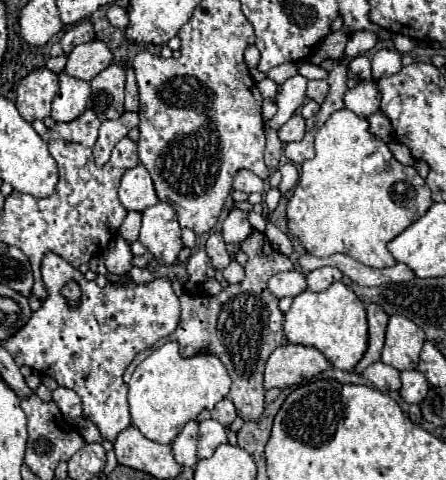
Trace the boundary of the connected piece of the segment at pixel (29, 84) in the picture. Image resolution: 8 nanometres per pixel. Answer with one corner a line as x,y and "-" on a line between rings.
48,68
30,72
18,84
16,108
26,122
44,120
50,116
50,104
58,92
58,74

